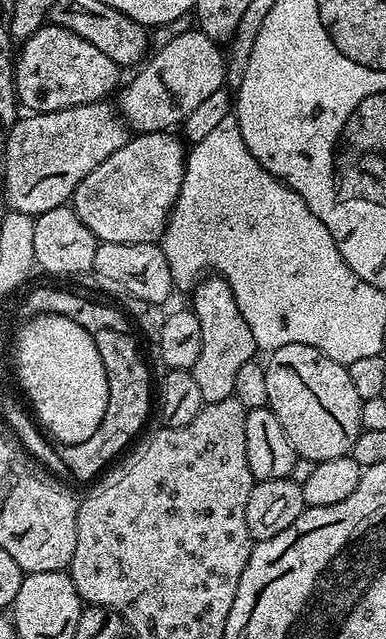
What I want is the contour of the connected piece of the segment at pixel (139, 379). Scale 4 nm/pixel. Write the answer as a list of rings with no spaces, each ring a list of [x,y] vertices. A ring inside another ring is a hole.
[[[105,329],[97,330],[93,335],[97,354],[101,354],[101,366],[105,366],[105,378],[109,386],[105,418],[101,418],[101,426],[93,430],[93,438],[85,438],[85,442],[80,444],[59,444],[57,448],[68,473],[88,482],[94,481],[112,461],[122,457],[132,447],[133,441],[144,431],[142,428],[147,415],[150,412],[152,415],[153,412],[151,372],[139,353],[139,344],[132,337],[132,333]]]

